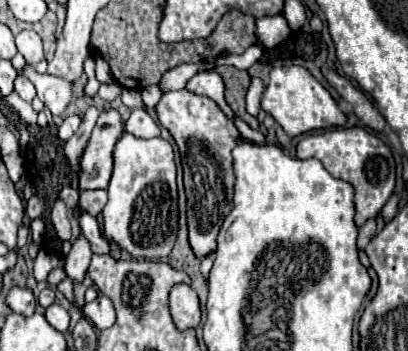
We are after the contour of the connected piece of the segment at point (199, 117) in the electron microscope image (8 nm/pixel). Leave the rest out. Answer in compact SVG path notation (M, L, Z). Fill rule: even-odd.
M188 89L168 91L156 105L160 123L174 137L184 169L186 213L188 213L188 243L198 259L216 251L216 237L234 207L234 167L232 149L244 141L234 121L208 97Z

